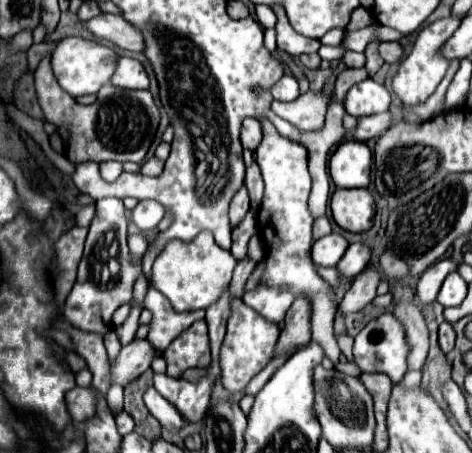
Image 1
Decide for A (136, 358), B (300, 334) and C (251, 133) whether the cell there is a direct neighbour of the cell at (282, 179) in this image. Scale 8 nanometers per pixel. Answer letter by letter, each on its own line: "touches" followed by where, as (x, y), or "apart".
A: apart
B: touches (310, 312)
C: touches (261, 134)

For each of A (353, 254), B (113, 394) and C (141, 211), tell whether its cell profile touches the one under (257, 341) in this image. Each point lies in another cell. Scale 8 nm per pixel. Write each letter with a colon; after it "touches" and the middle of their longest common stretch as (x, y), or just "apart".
A: apart
B: apart
C: apart

